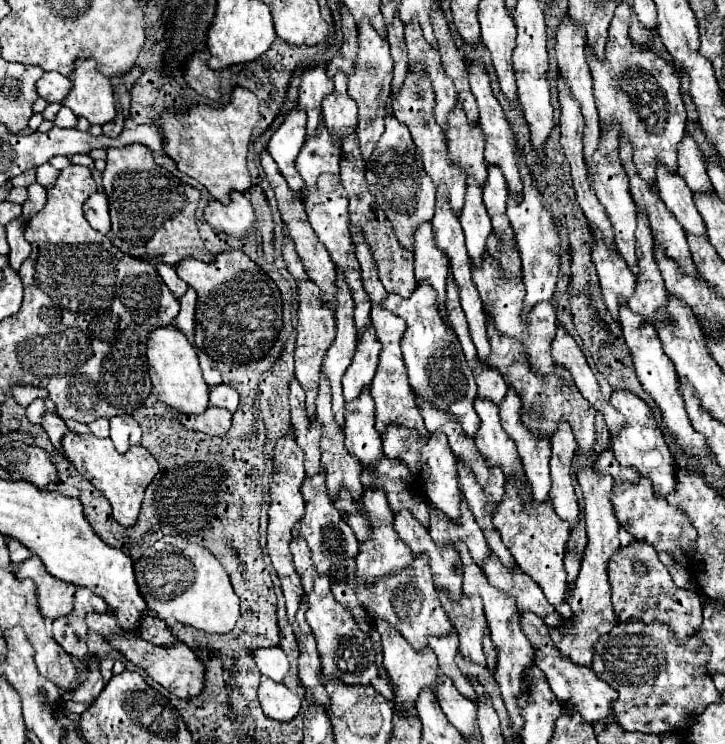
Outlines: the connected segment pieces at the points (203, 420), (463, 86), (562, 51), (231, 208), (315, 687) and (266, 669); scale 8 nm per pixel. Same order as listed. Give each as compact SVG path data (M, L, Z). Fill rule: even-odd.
M208 407L208 411L200 415L186 415L184 425L194 431L202 431L208 435L226 435L232 423L232 415L218 407Z
M436 3L434 11L432 11L432 27L434 27L434 37L438 41L438 51L442 57L442 67L446 71L446 75L452 79L456 91L458 91L458 99L462 103L462 109L470 121L470 125L478 123L478 107L474 101L474 95L470 93L470 85L468 85L468 67L464 63L464 59L460 57L452 33L448 29L448 23L440 11L440 5Z
M570 17L564 19L564 23L560 23L558 27L558 35L556 35L556 59L558 59L558 67L560 67L560 75L564 79L564 83L570 87L572 97L580 103L582 115L584 115L584 159L586 159L586 167L590 167L592 155L598 149L598 141L600 141L600 127L598 127L598 111L594 105L594 97L592 97L592 77L590 77L590 69L588 69L588 59L586 59L586 39L584 39L584 29L576 27L572 23Z
M236 193L230 197L230 205L222 205L218 201L210 201L204 209L204 219L218 231L228 237L246 237L254 231L256 215L244 193Z
M302 599L302 605L300 605L300 611L296 613L296 621L300 625L300 629L306 633L306 639L304 643L298 643L300 647L300 659L298 659L298 667L300 667L300 681L304 685L306 691L312 693L312 699L316 705L322 705L326 711L328 711L328 693L324 691L324 685L320 681L322 677L322 671L320 671L320 655L318 655L318 649L316 649L316 639L312 635L312 629L308 627L306 619L304 619L304 613L306 613L306 599Z
M268 647L268 649L258 649L254 653L254 661L260 669L262 675L270 677L276 683L282 683L284 677L288 675L288 657L284 655L284 651L280 647Z

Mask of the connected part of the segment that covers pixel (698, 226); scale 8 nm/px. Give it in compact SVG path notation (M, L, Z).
M666 167L658 169L658 191L662 201L666 203L668 211L676 217L676 221L682 225L684 233L692 233L698 237L706 237L706 227L696 211L692 191L688 191L688 185L678 179L678 175L672 175L666 171Z

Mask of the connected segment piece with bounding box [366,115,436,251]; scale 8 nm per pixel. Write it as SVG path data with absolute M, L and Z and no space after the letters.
M386 115L386 131L382 133L380 141L374 147L372 159L366 167L366 181L370 187L370 193L374 195L378 207L386 213L388 221L392 223L394 235L400 241L400 245L408 251L414 251L414 233L422 223L428 223L434 215L434 193L432 181L424 173L424 167L420 163L420 155L408 135L408 129L404 123L400 123L396 117Z

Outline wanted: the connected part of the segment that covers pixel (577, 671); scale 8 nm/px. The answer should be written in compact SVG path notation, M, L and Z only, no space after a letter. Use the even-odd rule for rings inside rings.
M526 611L524 615L520 615L522 621L522 631L524 635L528 635L528 639L534 643L536 647L536 665L544 671L550 689L556 693L570 693L570 699L560 701L562 709L566 709L568 713L578 713L582 717L582 721L586 723L606 723L606 721L614 721L614 701L618 699L618 691L614 691L608 683L604 683L600 677L596 677L596 673L588 667L576 667L574 663L570 663L570 659L564 659L564 655L554 647L550 635L548 635L548 627L544 625L544 621L538 615L532 615L530 611Z

